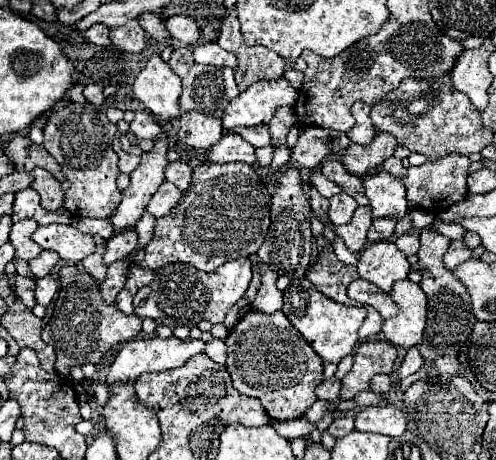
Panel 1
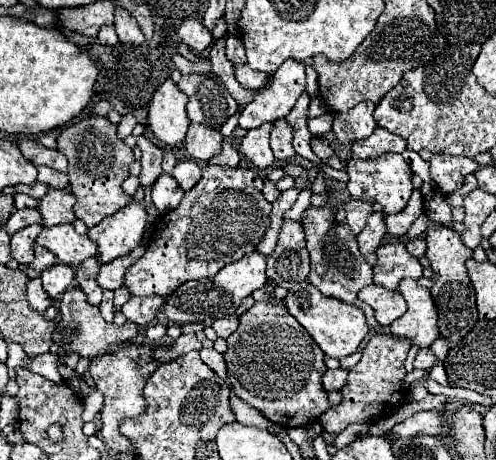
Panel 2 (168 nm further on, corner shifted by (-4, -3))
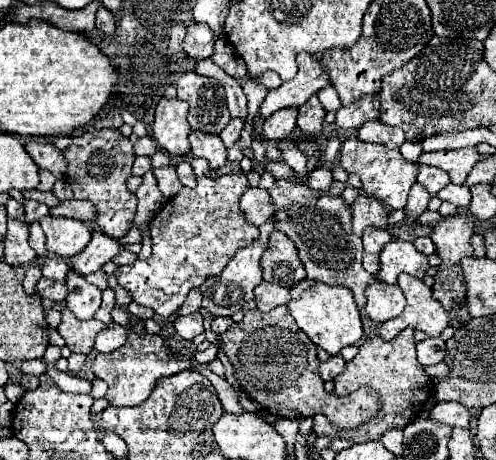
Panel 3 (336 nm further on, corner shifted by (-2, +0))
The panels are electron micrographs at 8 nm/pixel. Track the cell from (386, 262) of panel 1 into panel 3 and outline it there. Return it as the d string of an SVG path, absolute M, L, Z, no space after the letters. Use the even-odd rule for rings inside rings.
M404 240L388 242L380 254L380 264L382 268L376 278L386 284L396 284L398 274L402 272L412 274L416 278L424 278L428 270L428 258L420 254L412 242Z

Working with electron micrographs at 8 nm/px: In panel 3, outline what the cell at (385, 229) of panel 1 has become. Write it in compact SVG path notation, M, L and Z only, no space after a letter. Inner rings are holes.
M414 184L412 190L410 190L410 198L408 198L408 204L406 204L406 212L408 212L408 220L414 222L418 214L422 214L428 206L428 200L430 200L430 192L422 186L422 184Z

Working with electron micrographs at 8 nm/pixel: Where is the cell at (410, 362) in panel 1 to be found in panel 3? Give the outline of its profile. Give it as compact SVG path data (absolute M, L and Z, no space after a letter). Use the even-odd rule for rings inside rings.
M426 338L424 342L416 344L416 352L418 352L418 362L422 366L432 366L444 360L446 346L442 338Z

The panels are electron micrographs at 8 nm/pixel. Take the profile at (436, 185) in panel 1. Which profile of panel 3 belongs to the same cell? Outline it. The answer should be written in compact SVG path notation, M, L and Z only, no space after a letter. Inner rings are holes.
M476 148L424 152L424 154L418 158L420 164L436 166L436 168L448 172L452 184L462 184L478 160L480 160L480 154L476 152Z

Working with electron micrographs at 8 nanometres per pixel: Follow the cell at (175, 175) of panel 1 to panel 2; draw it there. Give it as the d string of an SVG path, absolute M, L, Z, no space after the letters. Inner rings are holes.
M180 161L180 163L176 163L176 167L172 171L172 177L178 181L178 185L184 191L190 191L200 181L202 167L196 161Z

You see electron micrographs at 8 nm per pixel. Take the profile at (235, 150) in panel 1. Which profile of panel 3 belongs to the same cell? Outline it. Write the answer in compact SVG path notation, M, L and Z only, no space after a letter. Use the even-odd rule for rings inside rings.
M284 108L278 110L276 114L272 114L264 126L262 126L262 136L266 140L284 140L292 134L292 130L296 128L296 116L298 116L298 108Z

